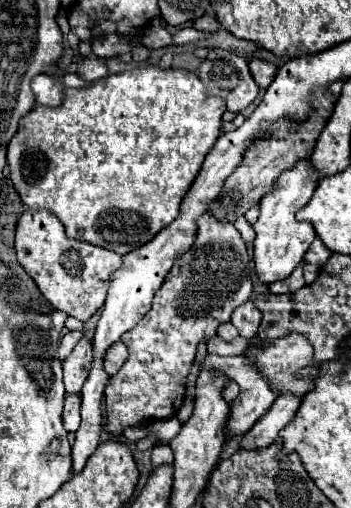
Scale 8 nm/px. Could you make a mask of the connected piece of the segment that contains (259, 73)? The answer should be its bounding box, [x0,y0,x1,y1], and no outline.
[250,59,276,89]

